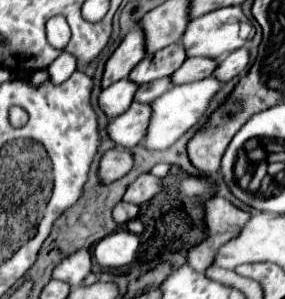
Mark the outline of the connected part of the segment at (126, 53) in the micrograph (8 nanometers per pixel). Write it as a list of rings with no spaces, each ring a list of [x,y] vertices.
[[[136,26],[122,38],[122,42],[106,60],[100,86],[108,88],[110,84],[126,78],[128,70],[132,70],[132,66],[136,66],[140,58],[144,58],[144,33],[139,26]]]

